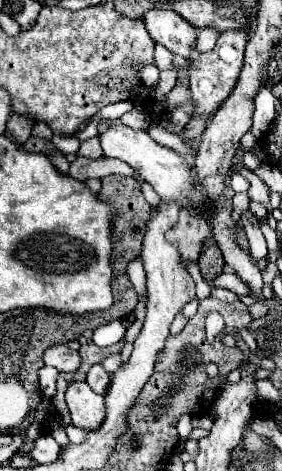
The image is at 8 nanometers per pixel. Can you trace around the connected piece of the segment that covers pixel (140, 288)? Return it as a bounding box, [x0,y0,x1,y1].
[129,257,147,301]

